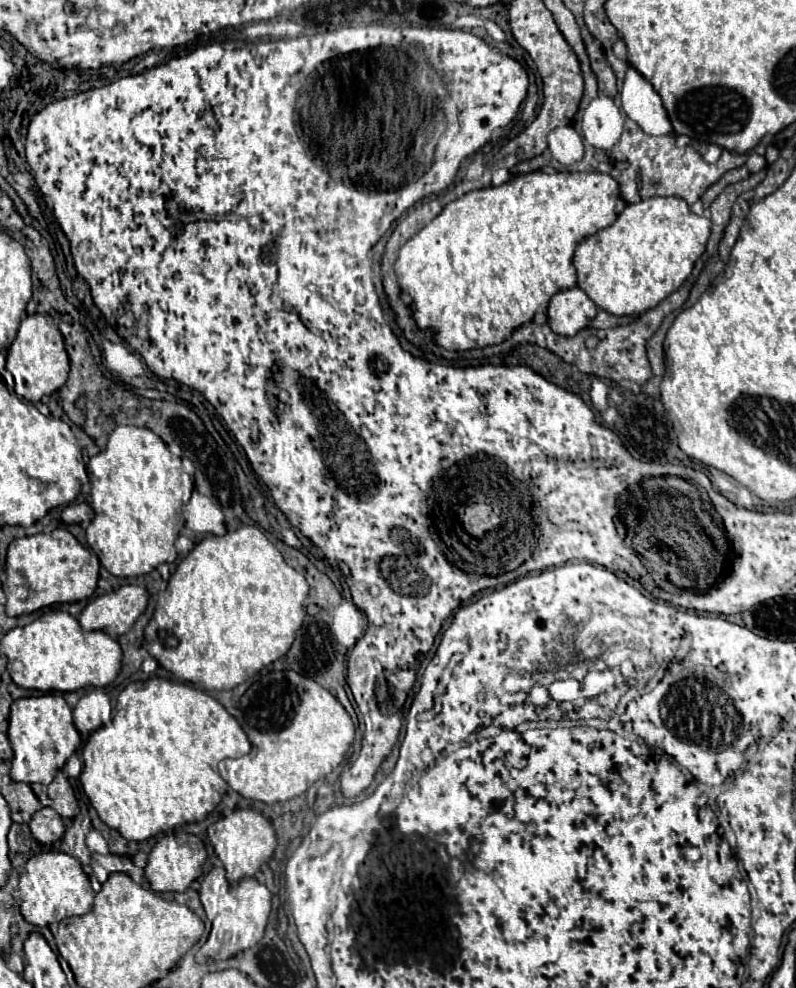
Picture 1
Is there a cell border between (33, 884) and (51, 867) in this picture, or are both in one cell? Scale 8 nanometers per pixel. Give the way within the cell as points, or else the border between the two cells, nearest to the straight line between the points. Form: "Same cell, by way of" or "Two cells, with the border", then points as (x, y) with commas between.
Same cell, by way of (35, 879)

